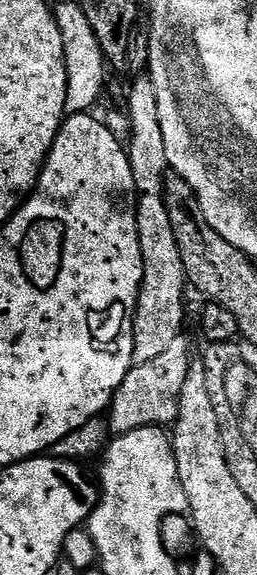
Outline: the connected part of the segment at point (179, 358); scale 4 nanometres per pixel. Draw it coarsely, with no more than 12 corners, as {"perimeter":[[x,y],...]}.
{"perimeter":[[188,334],[135,365],[107,408],[114,436],[171,425],[195,352]]}

